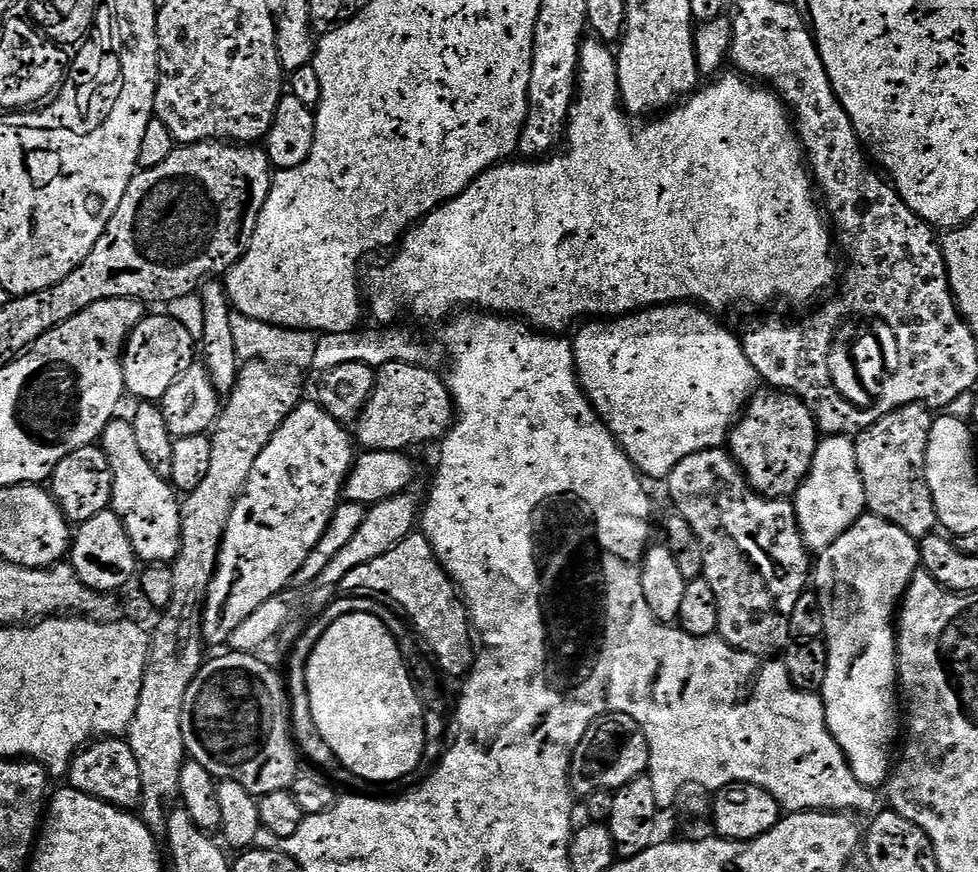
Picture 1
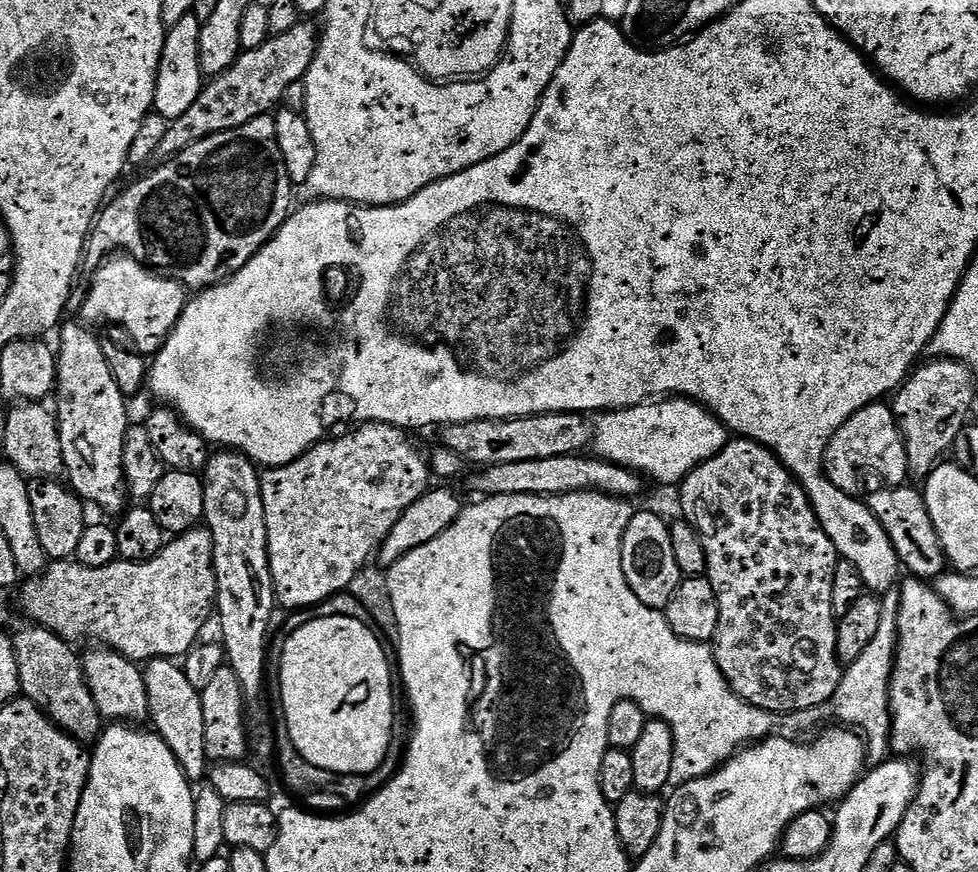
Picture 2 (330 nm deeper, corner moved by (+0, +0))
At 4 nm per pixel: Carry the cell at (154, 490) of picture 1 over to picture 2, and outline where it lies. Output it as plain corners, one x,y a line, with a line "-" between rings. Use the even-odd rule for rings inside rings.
67,324
59,329
56,379
60,401
54,404
60,426
66,480
81,500
120,514
130,500
124,479
124,447
130,427
129,401
122,390
118,390
118,382
114,382
110,366
106,366
101,337
80,324

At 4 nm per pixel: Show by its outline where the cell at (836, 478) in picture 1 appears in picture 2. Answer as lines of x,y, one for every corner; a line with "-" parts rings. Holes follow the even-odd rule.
887,403
867,404
836,431
824,451
824,472
828,480
838,486
838,490
853,494
859,493
860,472
873,472
881,476
888,486
900,486
907,481
904,479
909,479
904,435
900,433
896,416

